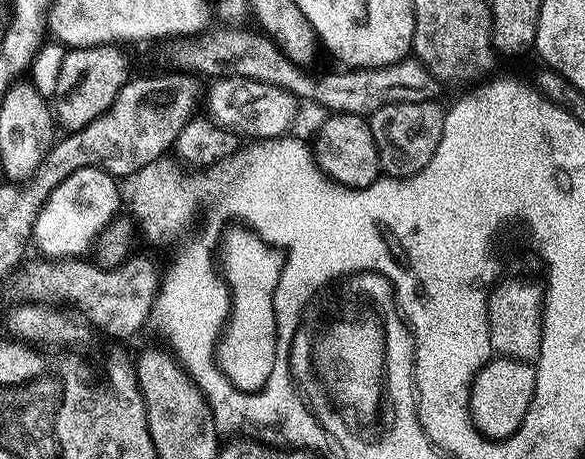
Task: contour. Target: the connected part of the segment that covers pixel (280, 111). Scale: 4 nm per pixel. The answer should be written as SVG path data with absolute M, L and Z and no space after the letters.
M220 76L212 83L203 103L207 105L205 113L208 120L216 127L234 132L242 138L249 137L251 141L277 139L292 130L290 127L297 117L299 101L289 91L257 79L237 76Z

